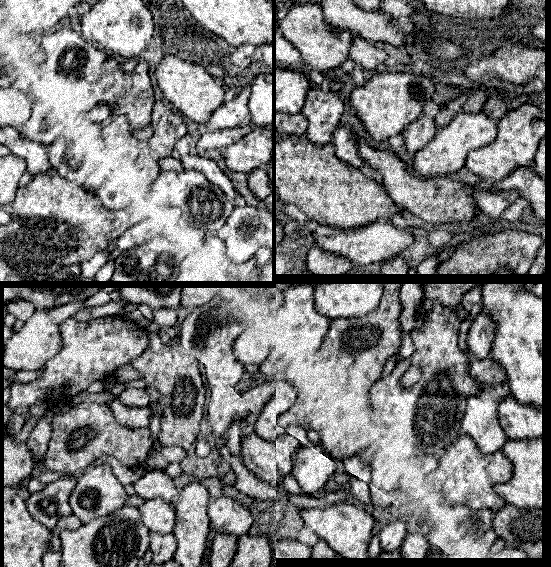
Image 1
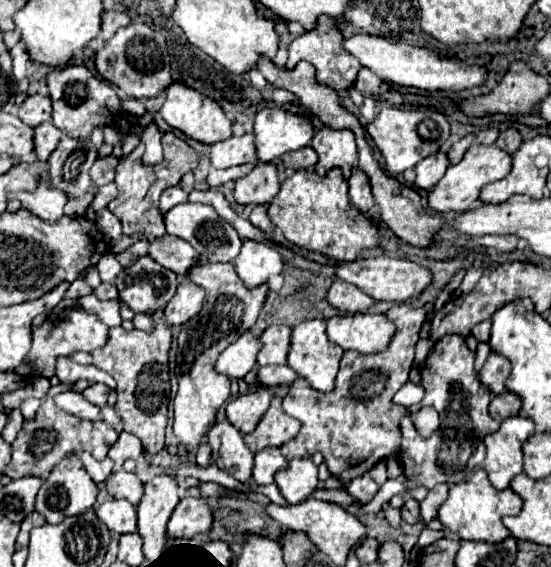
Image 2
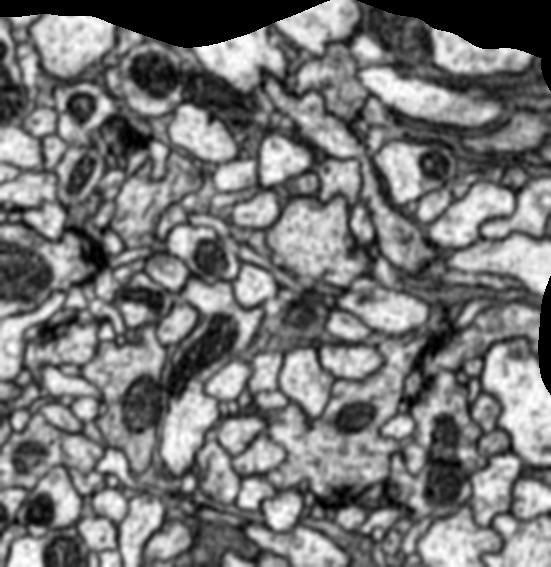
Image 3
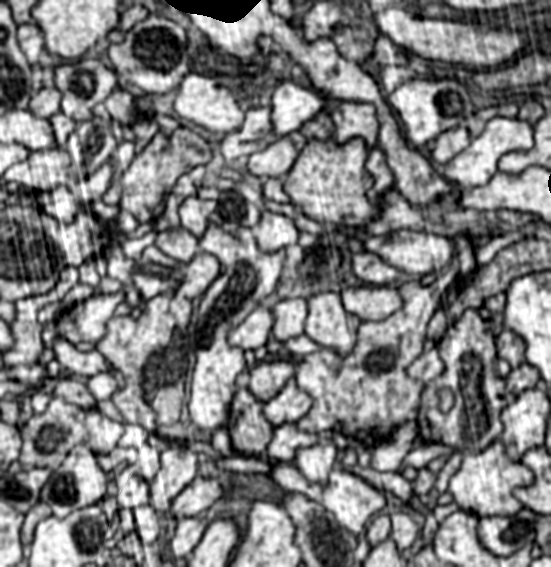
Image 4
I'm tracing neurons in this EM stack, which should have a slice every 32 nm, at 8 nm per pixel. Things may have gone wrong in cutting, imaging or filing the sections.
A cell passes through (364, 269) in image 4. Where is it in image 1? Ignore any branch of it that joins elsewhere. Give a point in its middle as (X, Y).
(324, 265)

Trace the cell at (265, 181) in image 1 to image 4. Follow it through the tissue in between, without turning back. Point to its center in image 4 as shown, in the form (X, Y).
(274, 190)

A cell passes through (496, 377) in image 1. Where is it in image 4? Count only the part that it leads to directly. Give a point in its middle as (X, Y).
(527, 377)

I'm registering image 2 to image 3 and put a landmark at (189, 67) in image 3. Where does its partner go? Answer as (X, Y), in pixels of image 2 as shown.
(179, 46)

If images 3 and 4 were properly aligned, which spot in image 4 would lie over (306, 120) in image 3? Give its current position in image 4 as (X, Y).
(319, 66)

